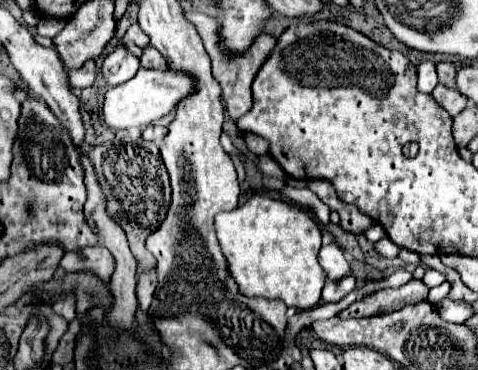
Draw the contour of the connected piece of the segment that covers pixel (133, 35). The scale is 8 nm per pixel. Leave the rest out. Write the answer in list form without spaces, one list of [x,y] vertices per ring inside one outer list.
[[[138,23],[132,24],[128,30],[126,31],[125,35],[120,40],[120,45],[124,46],[125,43],[133,41],[138,47],[144,47],[149,43],[148,36],[142,31]]]

